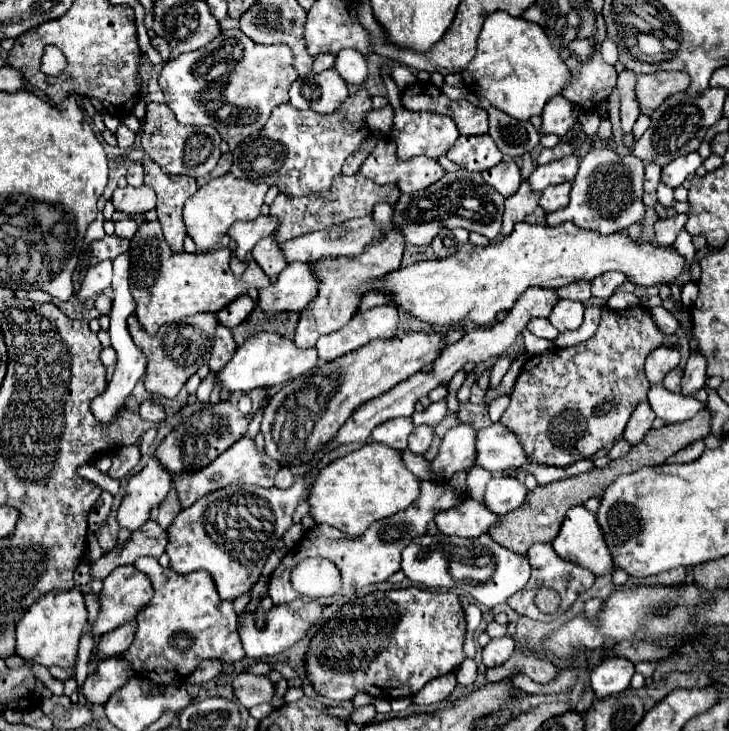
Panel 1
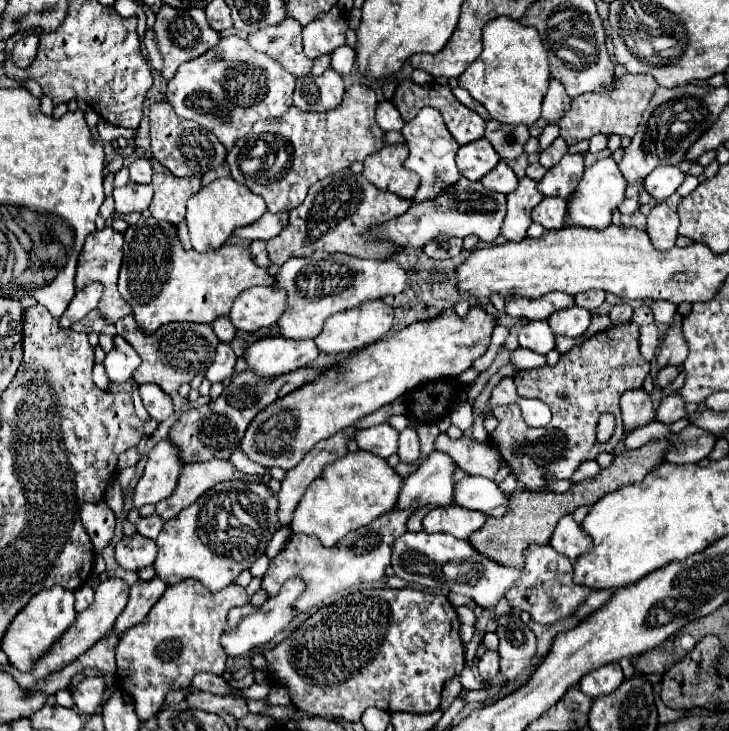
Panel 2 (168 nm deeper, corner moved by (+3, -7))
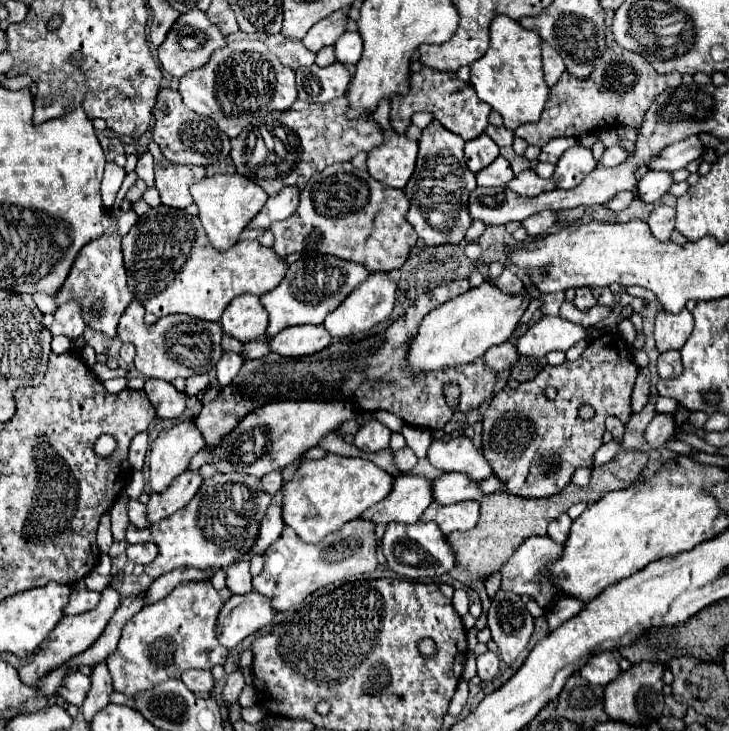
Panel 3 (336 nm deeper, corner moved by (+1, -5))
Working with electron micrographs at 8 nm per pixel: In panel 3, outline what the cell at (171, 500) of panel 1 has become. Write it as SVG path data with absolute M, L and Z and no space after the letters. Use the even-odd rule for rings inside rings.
M130 499L128 501L128 517L130 517L130 523L136 525L136 527L148 527L150 523L146 523L146 515L144 515L144 505L136 499Z

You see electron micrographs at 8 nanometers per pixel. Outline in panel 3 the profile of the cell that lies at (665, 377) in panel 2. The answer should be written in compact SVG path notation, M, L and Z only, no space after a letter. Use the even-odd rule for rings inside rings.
M666 351L666 353L660 353L656 367L658 367L658 375L660 375L662 379L678 377L678 373L682 373L680 351Z

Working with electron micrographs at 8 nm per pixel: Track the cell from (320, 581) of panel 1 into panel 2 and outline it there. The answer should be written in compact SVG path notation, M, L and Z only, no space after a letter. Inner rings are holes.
M292 577L288 579L280 589L276 599L268 599L262 607L252 607L252 605L244 605L244 607L236 607L230 611L228 615L228 625L226 631L222 635L222 647L230 657L240 657L240 655L248 655L252 649L256 647L264 647L268 645L278 633L282 633L290 621L296 617L296 609L294 608L294 596L296 599L306 591L306 581L300 577Z

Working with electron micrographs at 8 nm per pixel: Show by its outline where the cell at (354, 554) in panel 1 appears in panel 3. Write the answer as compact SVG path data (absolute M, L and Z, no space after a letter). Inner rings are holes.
M362 519L346 523L342 529L326 535L320 543L304 543L294 529L284 527L278 541L274 541L274 545L266 551L264 569L252 579L252 587L272 601L274 611L286 611L328 583L374 571L378 565L374 553L378 545L380 543L374 539L374 523Z

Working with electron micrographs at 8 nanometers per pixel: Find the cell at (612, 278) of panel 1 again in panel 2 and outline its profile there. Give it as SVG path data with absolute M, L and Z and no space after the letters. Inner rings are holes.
M584 291L584 295L576 295L574 301L578 307L584 307L594 313L606 301L606 293L604 291Z

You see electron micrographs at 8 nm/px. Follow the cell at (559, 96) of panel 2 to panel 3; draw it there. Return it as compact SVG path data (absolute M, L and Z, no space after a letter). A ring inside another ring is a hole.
M542 41L542 63L544 63L544 79L548 87L552 87L558 81L558 77L566 71L566 67L558 51L550 47L546 41Z

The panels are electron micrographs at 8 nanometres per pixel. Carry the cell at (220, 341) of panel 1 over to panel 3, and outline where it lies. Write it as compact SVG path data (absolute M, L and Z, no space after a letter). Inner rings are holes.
M224 353L224 355L222 355L222 359L220 359L218 365L216 365L220 387L226 387L226 385L236 377L236 373L238 373L240 367L242 367L242 363L244 363L244 359L242 359L240 355L236 355L236 353Z

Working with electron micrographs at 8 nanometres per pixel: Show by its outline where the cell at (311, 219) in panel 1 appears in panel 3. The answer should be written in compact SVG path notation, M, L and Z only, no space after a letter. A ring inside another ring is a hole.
M336 163L310 177L294 215L270 225L276 237L274 251L282 257L290 253L334 255L362 263L368 271L400 269L418 239L406 221L406 211L408 199L402 189L382 185L368 171L356 169L352 163Z

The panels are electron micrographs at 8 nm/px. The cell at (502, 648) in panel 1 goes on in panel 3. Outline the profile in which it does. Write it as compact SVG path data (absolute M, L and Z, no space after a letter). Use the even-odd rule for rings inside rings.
M486 651L484 655L478 657L478 677L482 681L492 681L496 675L498 675L498 669L500 669L500 659L496 653L492 651Z

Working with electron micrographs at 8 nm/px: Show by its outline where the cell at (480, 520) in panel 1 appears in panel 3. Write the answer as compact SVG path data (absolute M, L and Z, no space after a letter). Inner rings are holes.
M460 501L454 505L432 503L430 509L422 513L422 521L434 521L444 535L452 531L468 531L476 525L480 515L478 501Z

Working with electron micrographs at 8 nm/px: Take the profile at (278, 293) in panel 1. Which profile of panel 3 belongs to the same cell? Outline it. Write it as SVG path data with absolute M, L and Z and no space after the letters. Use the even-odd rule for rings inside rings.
M238 295L224 309L220 327L226 335L238 339L240 343L254 341L266 333L268 317L256 295Z

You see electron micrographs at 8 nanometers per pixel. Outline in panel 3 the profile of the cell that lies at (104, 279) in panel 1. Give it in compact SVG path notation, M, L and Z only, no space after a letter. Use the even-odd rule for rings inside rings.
M64 303L54 311L54 323L50 327L52 335L66 335L70 341L76 341L86 325L82 325L82 317L78 313L78 305Z

